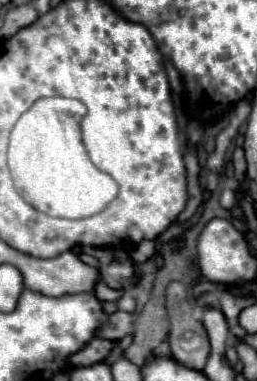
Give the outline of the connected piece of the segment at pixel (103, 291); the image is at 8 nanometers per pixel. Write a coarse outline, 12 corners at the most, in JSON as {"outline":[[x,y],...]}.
{"outline":[[105,283],[95,287],[101,301],[117,301],[123,289],[111,289]]}

